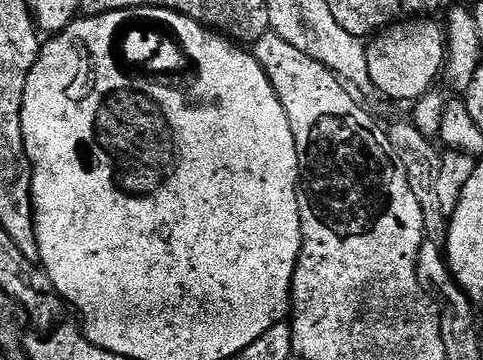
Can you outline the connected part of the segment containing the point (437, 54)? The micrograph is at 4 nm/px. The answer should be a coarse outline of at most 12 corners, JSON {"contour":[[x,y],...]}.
{"contour":[[409,17],[366,47],[368,79],[416,101],[441,78],[446,31]]}

